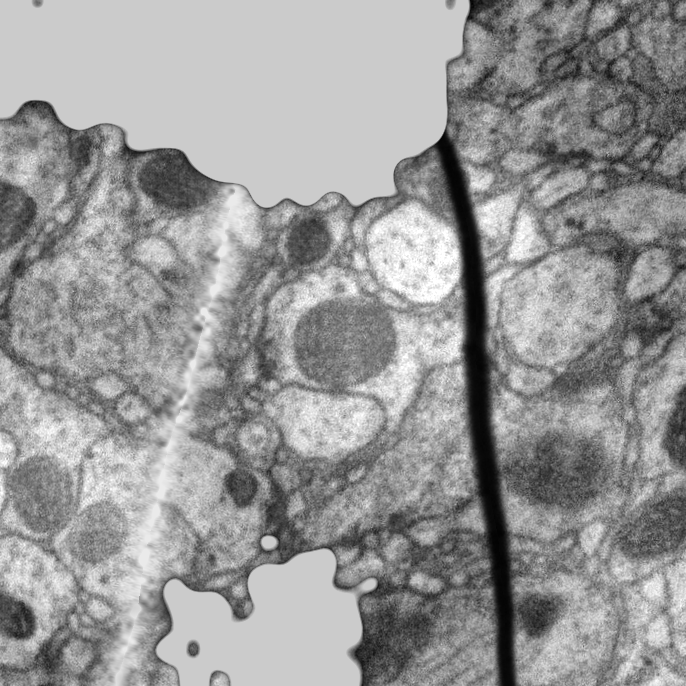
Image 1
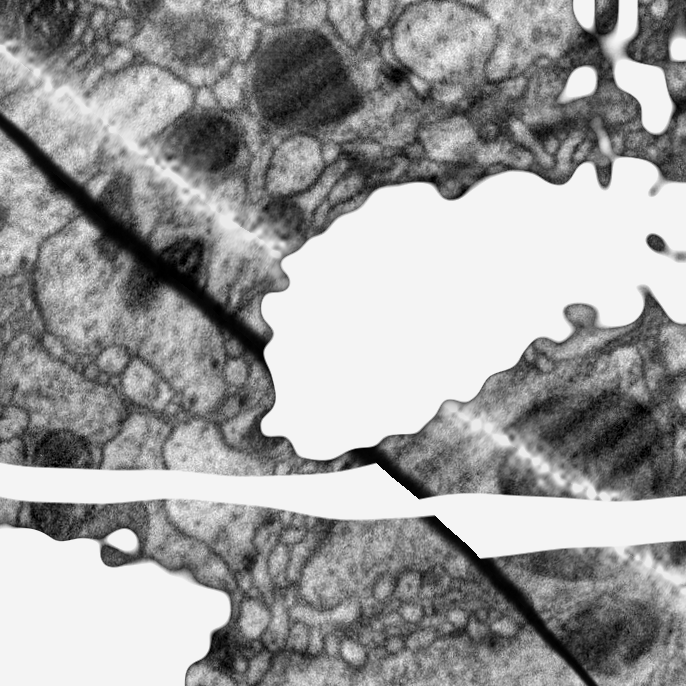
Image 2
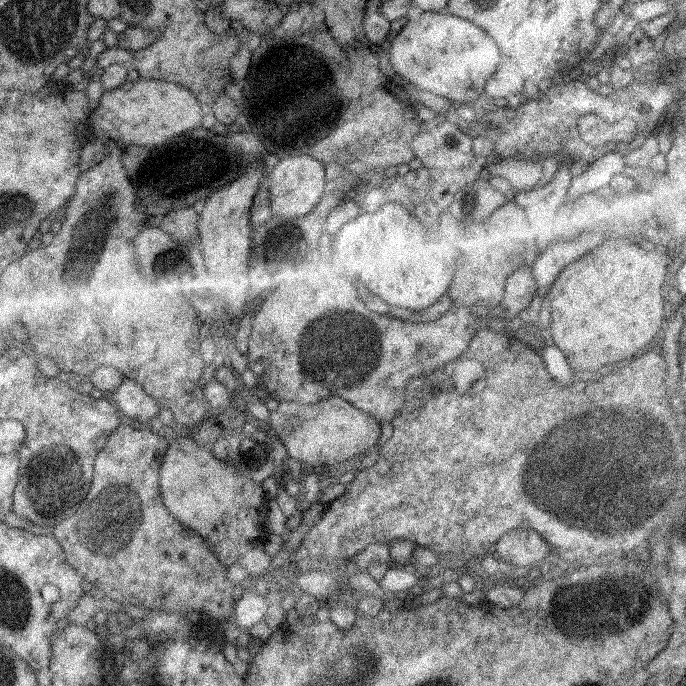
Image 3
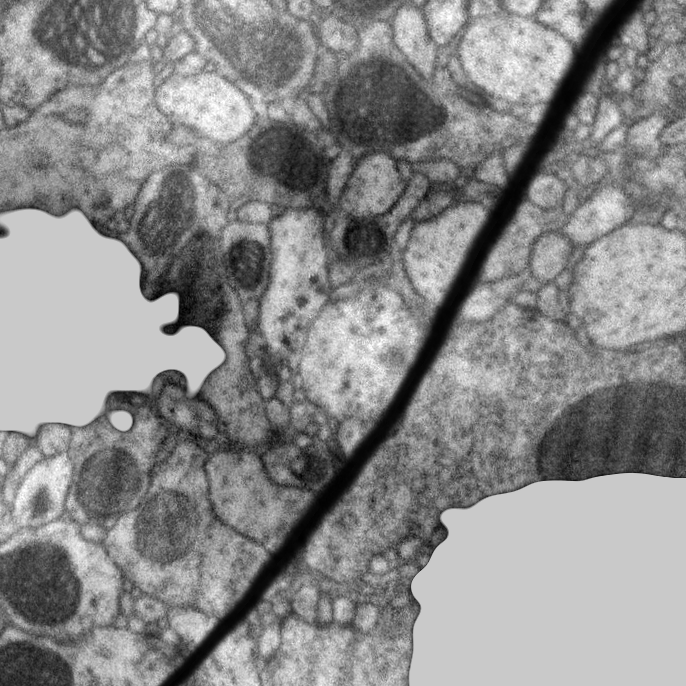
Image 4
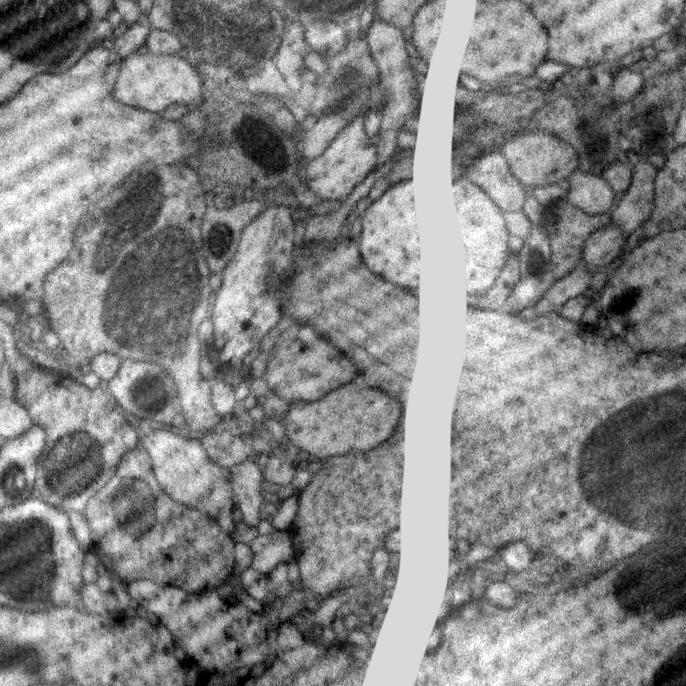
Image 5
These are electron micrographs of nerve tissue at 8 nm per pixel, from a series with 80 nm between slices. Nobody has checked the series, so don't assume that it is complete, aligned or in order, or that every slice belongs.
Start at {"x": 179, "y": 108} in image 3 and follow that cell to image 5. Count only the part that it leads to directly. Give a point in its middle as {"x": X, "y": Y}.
{"x": 150, "y": 82}

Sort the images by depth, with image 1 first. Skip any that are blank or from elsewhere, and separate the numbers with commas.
1, 3, 2, 4, 5

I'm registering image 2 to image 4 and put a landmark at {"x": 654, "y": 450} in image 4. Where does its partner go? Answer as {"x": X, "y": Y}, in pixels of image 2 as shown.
{"x": 602, "y": 455}

